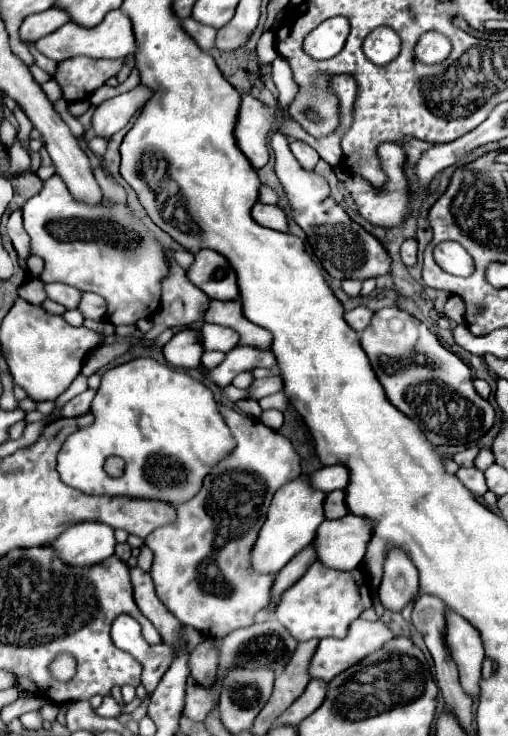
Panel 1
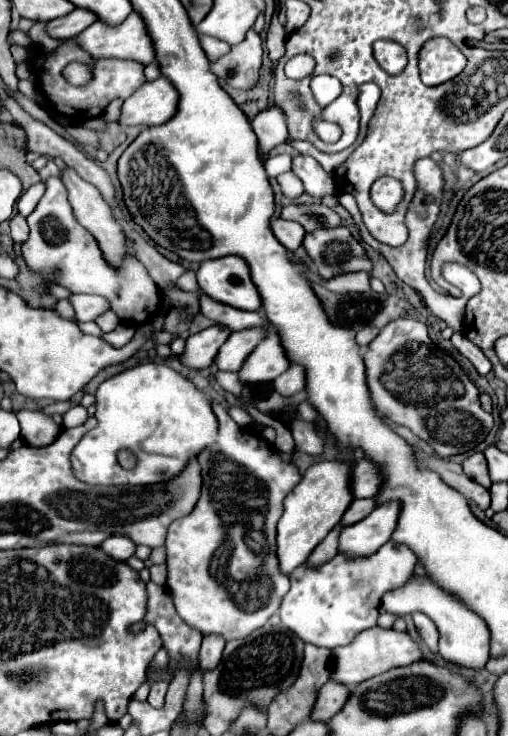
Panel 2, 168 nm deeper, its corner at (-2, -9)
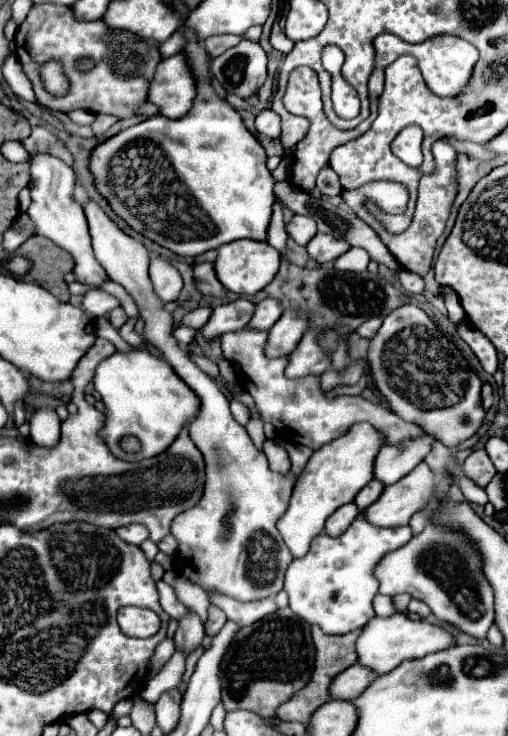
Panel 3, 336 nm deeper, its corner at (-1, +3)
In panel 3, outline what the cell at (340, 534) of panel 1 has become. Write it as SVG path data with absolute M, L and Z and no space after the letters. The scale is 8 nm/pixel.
M425 462L417 464L417 468L413 472L409 472L405 478L401 478L399 482L395 482L393 486L385 486L383 494L379 496L377 502L373 502L367 510L363 510L363 516L369 524L379 526L379 528L397 528L397 526L405 526L409 524L409 518L423 510L431 498L435 494L435 474L429 470L429 466Z

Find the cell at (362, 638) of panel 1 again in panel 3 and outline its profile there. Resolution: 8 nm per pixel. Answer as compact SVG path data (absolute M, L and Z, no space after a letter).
M395 612L387 618L375 616L361 628L361 634L357 638L357 664L373 670L375 674L385 674L397 668L401 660L421 658L429 652L445 650L449 646L453 646L453 638L439 626L433 626L425 620L409 620L405 614Z

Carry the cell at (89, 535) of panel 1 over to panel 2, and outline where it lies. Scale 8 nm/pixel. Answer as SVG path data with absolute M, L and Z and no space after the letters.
M110 536L108 540L104 540L102 544L100 544L100 548L106 552L106 554L110 554L112 558L116 558L116 560L122 560L122 562L126 562L130 556L134 556L134 552L136 552L136 544L128 538L128 536Z

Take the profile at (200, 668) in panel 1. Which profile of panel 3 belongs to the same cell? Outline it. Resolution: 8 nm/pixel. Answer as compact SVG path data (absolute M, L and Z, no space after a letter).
M209 606L209 618L207 618L207 622L205 622L205 634L207 636L217 636L217 632L225 626L225 622L227 622L227 618L225 618L225 614L223 614L223 610L219 610L217 606Z

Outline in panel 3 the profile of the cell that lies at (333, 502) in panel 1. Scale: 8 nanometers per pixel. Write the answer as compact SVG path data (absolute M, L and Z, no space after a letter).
M371 480L371 482L357 494L357 498L355 498L357 508L359 508L359 510L365 510L367 506L371 506L371 504L381 496L383 488L385 488L385 486L383 486L379 480Z

